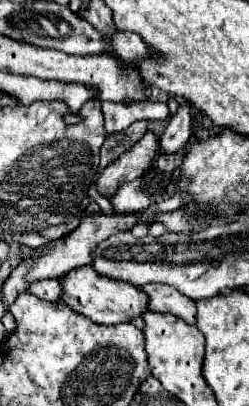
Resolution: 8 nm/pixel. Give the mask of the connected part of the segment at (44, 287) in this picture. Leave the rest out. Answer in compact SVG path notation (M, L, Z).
M41 280L41 282L33 282L27 286L27 292L41 298L41 300L49 300L49 302L57 302L61 296L61 286L57 280Z

